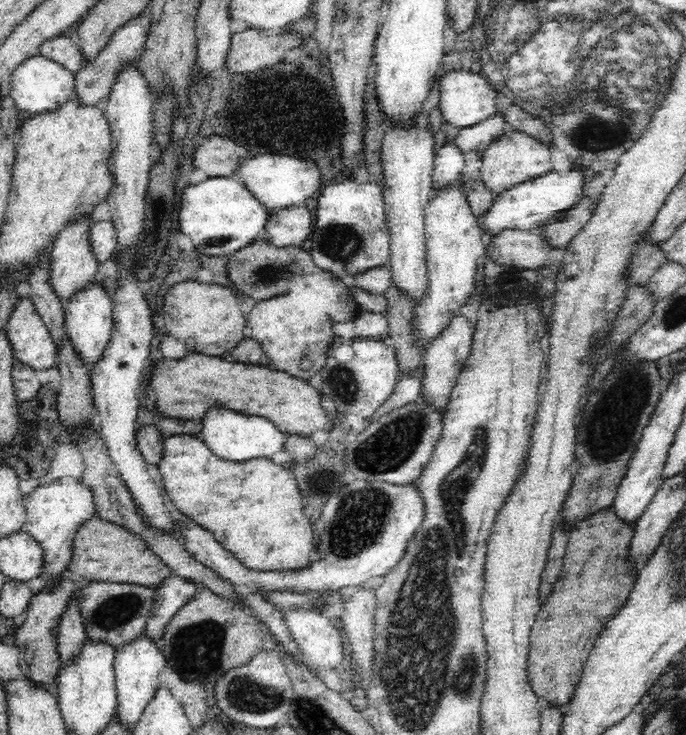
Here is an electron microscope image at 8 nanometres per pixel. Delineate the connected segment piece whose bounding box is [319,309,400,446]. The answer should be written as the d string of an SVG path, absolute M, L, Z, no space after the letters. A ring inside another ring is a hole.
M360 310L353 320L355 333L357 337L351 338L349 334L344 337L337 336L328 349L328 358L325 365L320 369L322 378L321 392L329 396L336 408L338 414L350 414L351 418L347 421L350 425L350 433L347 435L344 445L347 446L361 433L366 427L366 420L379 410L380 407L389 399L394 392L396 383L399 379L399 364L395 350L386 343L389 335L388 319L380 313L373 313L366 310Z

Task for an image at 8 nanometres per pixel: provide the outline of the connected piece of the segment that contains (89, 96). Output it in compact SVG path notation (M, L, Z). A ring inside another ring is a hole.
M142 12L136 18L129 20L122 28L119 28L102 51L92 61L84 64L80 72L76 74L75 90L80 103L96 105L99 100L108 97L113 81L116 81L115 75L121 70L121 67L129 61L136 62L140 58L139 55L144 49L146 38L148 38L149 26L150 17L147 12Z

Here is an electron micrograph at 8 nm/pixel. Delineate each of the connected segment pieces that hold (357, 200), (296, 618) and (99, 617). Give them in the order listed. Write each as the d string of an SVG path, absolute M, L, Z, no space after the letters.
M340 175L320 189L316 224L310 236L312 260L318 268L350 279L351 284L372 294L385 294L393 284L386 266L391 254L391 234L385 213L383 186L358 184L354 177Z
M288 609L282 614L308 666L319 671L336 669L341 664L344 652L340 627L328 620L323 610Z
M180 576L163 580L163 584L157 588L142 586L140 584L128 584L127 582L104 582L91 581L82 590L82 620L84 623L87 638L92 640L103 640L111 644L114 648L124 646L128 640L134 640L136 636L140 636L145 630L148 636L156 640L162 638L166 624L170 622L170 618L180 611L184 604L187 604L198 592L205 588L204 584L194 582Z

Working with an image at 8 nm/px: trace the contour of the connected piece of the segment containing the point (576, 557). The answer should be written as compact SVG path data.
M612 505L592 512L577 521L571 529L558 581L553 584L548 599L542 603L540 613L532 624L528 657L528 681L542 702L565 706L572 698L583 676L590 650L604 624L625 604L634 588L639 572L630 559L636 520L626 522L613 510Z

